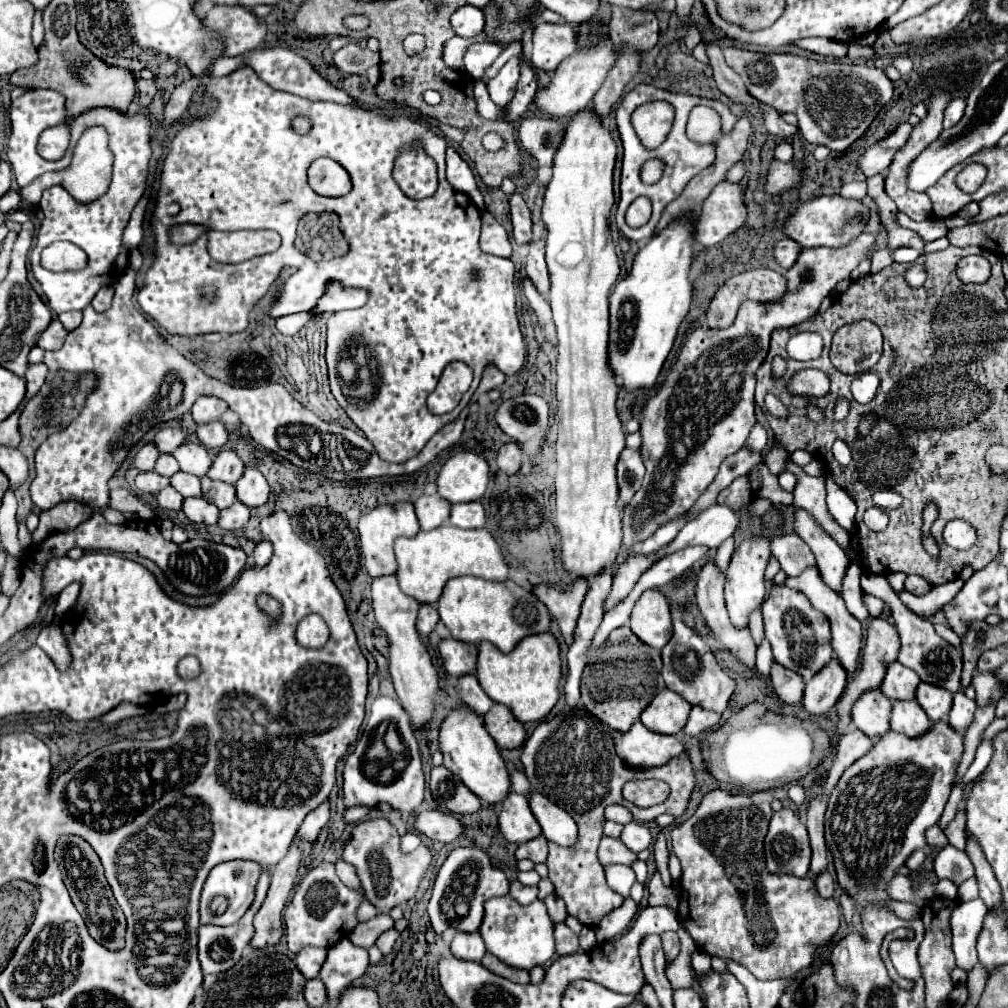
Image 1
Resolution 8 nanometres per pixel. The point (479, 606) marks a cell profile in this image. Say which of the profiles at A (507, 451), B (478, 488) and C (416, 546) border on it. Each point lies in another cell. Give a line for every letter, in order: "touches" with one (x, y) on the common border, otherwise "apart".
A: apart
B: apart
C: touches (468, 575)

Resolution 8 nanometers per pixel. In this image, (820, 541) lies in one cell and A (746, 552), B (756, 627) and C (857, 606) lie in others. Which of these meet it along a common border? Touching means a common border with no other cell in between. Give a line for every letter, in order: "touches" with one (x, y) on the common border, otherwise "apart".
A: apart
B: apart
C: touches (843, 577)

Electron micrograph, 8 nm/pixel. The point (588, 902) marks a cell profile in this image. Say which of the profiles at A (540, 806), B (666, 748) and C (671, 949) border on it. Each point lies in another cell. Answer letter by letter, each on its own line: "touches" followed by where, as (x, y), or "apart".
A: touches (562, 809)
B: touches (631, 765)
C: apart

